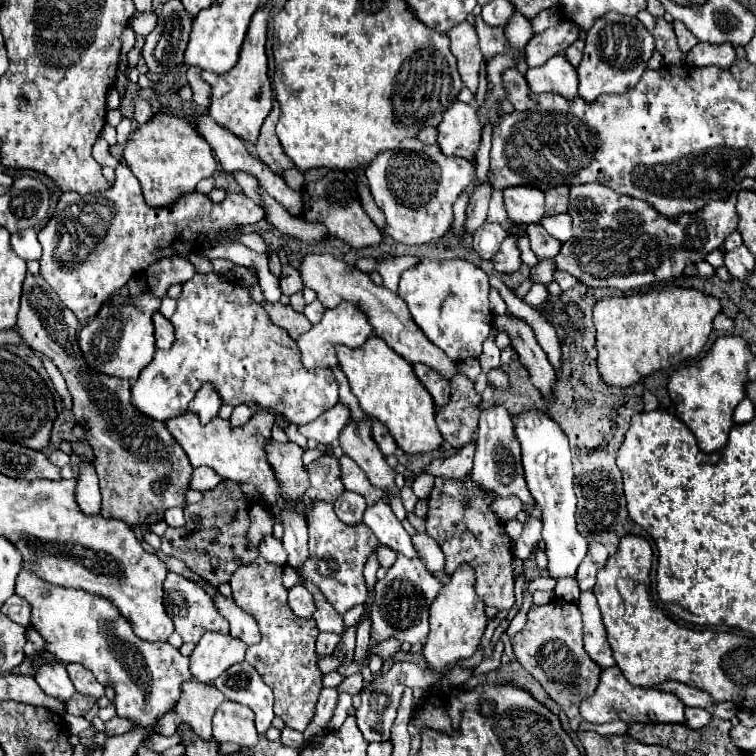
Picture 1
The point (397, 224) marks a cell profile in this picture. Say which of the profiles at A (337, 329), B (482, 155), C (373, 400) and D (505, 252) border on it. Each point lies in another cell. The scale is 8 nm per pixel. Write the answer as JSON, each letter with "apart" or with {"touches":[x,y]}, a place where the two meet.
{"A":"apart","B":{"touches":[474,170]},"C":"apart","D":"apart"}

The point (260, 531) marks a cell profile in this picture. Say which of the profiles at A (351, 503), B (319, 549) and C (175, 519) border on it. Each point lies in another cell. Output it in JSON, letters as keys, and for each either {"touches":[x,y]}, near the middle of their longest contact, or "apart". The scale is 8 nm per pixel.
{"A":"apart","B":"apart","C":"apart"}

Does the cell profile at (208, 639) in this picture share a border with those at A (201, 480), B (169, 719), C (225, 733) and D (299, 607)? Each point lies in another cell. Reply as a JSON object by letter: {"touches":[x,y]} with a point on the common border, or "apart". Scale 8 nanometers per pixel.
{"A":"apart","B":{"touches":[203,682]},"C":"apart","D":"apart"}

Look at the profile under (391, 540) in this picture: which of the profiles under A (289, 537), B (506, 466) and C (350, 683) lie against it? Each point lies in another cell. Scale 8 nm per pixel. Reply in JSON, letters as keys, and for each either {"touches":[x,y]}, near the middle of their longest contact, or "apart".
{"A":"apart","B":"apart","C":"apart"}

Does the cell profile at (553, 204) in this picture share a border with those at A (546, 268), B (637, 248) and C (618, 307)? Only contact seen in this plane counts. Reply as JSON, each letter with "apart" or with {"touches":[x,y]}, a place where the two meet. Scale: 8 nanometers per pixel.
{"A":"apart","B":{"touches":[568,198]},"C":"apart"}

